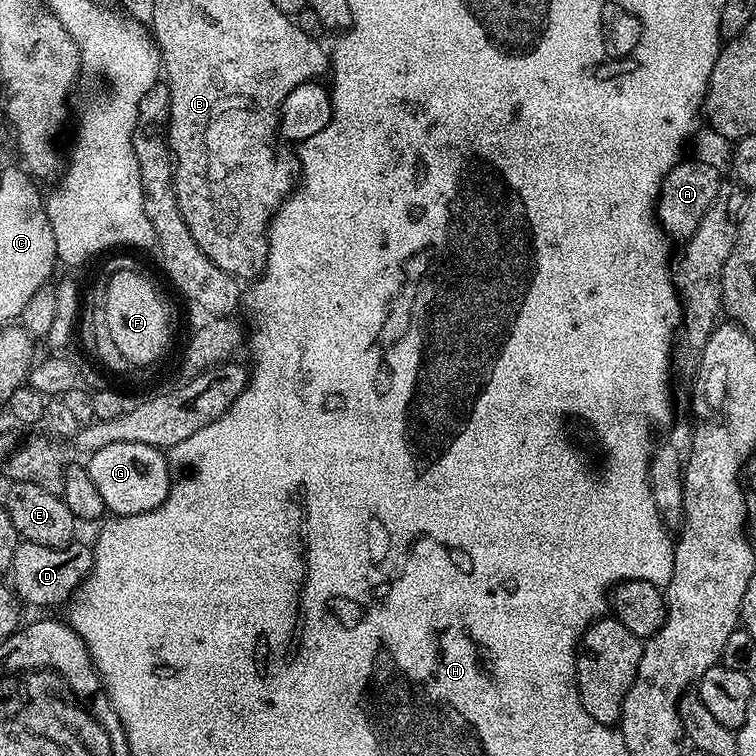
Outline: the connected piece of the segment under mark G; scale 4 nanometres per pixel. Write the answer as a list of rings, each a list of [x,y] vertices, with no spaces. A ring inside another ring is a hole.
[[[114,442],[114,446],[102,446],[102,450],[87,457],[86,467],[113,517],[146,514],[162,506],[174,479],[167,455],[161,449],[142,442]]]

